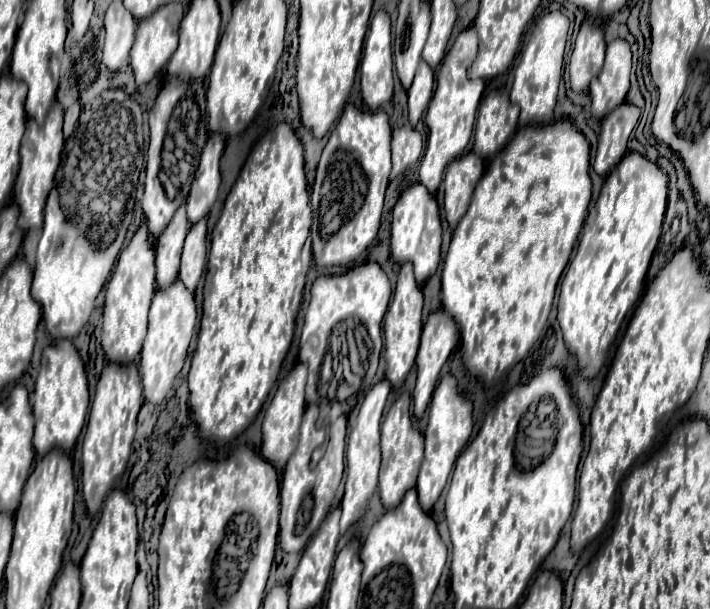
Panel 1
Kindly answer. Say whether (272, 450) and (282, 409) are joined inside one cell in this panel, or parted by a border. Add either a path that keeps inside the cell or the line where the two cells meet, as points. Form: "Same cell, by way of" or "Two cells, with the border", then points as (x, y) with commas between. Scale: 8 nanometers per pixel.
Same cell, by way of (270, 428)

